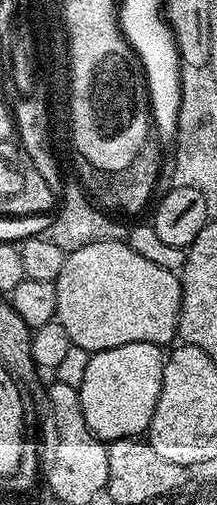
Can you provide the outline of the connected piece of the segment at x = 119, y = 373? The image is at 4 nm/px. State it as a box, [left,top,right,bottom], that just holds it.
[78,342,165,444]

